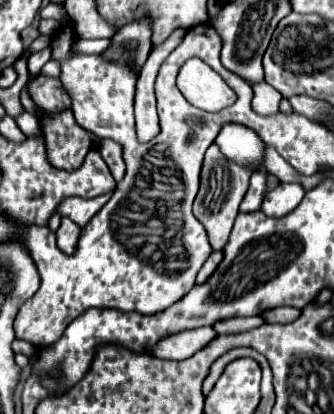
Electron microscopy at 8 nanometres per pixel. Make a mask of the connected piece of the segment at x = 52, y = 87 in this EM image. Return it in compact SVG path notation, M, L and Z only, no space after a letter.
M41 75L35 77L29 85L29 91L31 91L31 97L35 99L35 103L41 109L47 109L49 113L71 107L69 95L65 93L61 81L55 77L41 77Z

